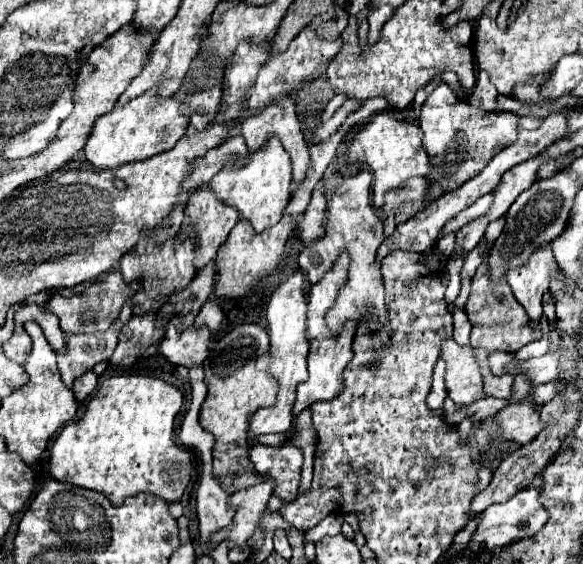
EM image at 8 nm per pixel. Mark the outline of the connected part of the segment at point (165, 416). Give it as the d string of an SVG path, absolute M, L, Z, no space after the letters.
M120 375L104 379L96 393L90 397L82 419L66 425L56 437L50 449L50 479L70 483L74 487L94 489L106 495L116 507L122 505L126 497L134 497L138 493L156 495L168 505L180 501L192 477L190 453L174 443L174 417L181 410L183 398L180 389L148 375Z

